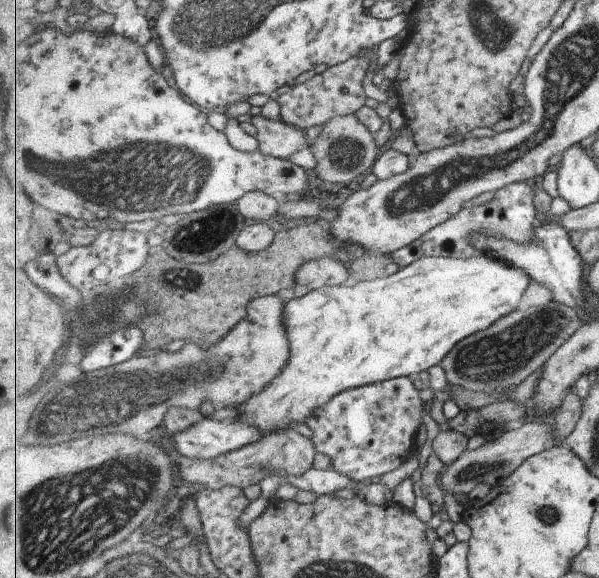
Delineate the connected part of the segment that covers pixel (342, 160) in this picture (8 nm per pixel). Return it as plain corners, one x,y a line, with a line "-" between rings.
358,115
338,117
325,124
323,131
312,146
318,166
314,171
318,178
332,184
344,182
356,185
366,174
373,172
373,166
384,149
376,146
375,133
358,118

